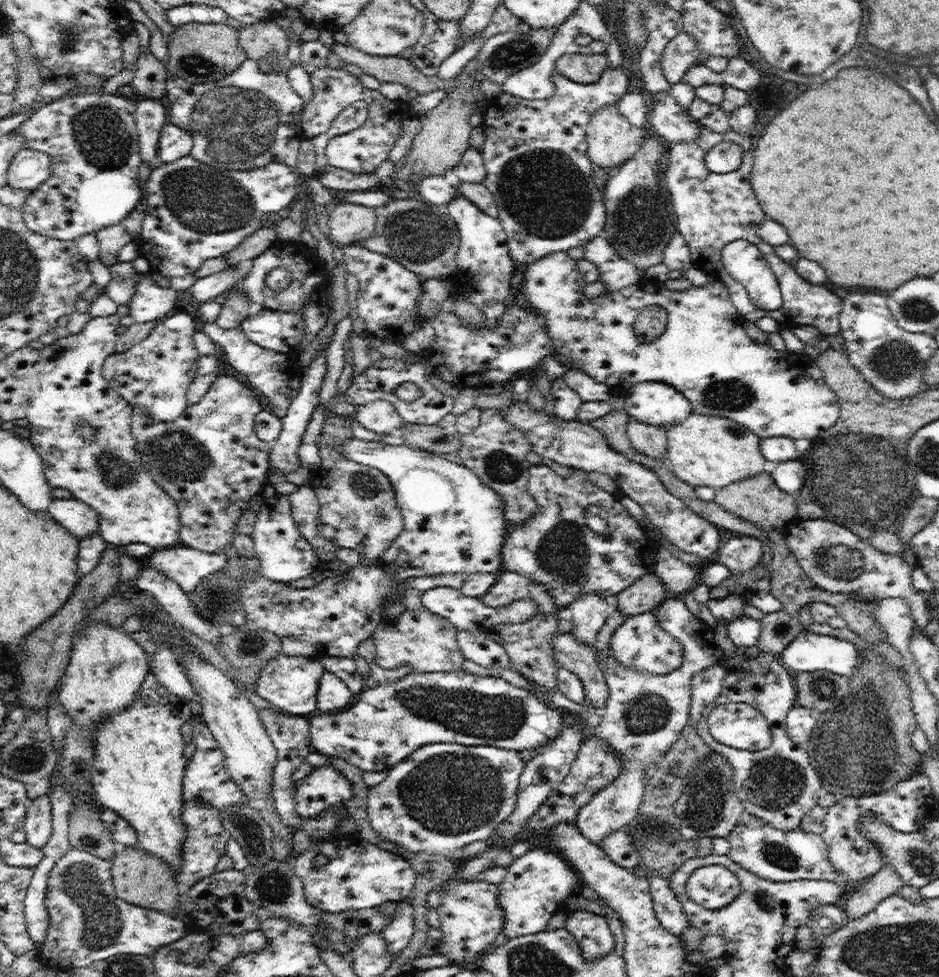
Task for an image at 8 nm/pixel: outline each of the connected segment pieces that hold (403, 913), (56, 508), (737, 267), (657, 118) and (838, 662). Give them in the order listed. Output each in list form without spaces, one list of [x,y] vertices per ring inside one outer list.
[[[411,900],[399,902],[398,911],[395,911],[394,919],[387,922],[381,932],[387,949],[393,954],[400,955],[402,950],[408,946],[414,932],[414,910]]]
[[[53,499],[48,512],[78,539],[99,533],[99,516],[94,508],[77,499]]]
[[[746,240],[732,241],[721,252],[724,268],[744,285],[750,300],[767,312],[783,303],[781,288],[762,251]]]
[[[670,92],[649,96],[649,126],[669,143],[692,142],[699,137],[701,125],[678,104]]]
[[[806,628],[798,633],[794,641],[790,642],[788,647],[781,652],[781,662],[791,673],[824,669],[848,678],[854,674],[856,667],[861,663],[859,654],[861,652],[851,642],[834,636],[815,634]]]

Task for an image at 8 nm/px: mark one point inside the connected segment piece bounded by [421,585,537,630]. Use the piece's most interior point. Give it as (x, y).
(465, 612)

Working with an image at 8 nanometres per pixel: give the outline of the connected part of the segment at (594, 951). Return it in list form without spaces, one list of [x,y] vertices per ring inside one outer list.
[[[584,910],[568,912],[565,927],[581,946],[587,961],[602,958],[615,947],[615,935],[606,917]]]

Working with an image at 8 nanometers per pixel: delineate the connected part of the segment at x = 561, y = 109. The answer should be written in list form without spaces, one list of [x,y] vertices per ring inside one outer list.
[[[608,67],[593,83],[579,83],[553,70],[554,94],[550,98],[526,100],[508,93],[488,95],[483,112],[485,141],[480,148],[486,169],[484,186],[493,194],[498,219],[506,233],[510,258],[527,264],[547,254],[584,246],[605,231],[603,191],[594,182],[594,165],[587,156],[587,126],[590,117],[603,106],[617,103],[628,92],[624,71]]]

